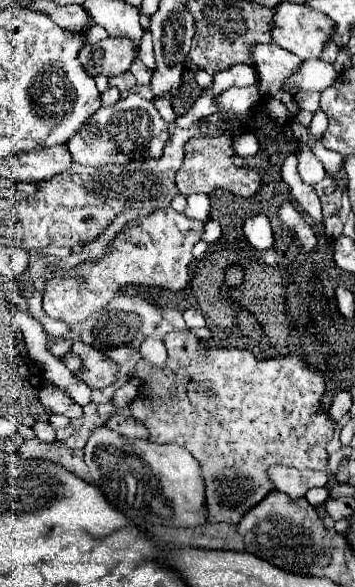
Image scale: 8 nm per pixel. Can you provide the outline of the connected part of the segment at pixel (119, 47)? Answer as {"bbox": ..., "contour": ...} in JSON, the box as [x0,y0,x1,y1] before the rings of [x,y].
{"bbox":[78,37,136,77],"contour":[[[106,37],[94,45],[86,45],[78,55],[82,67],[96,77],[96,75],[122,75],[130,69],[132,61],[136,59],[136,45],[132,39],[116,39]]]}

